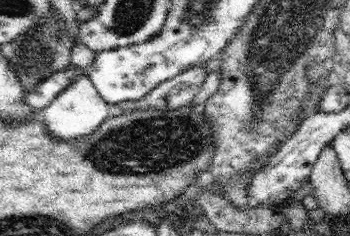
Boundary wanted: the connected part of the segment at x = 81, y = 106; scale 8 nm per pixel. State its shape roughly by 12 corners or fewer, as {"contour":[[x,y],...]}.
{"contour":[[83,73],[40,117],[53,137],[91,135],[109,104]]}

